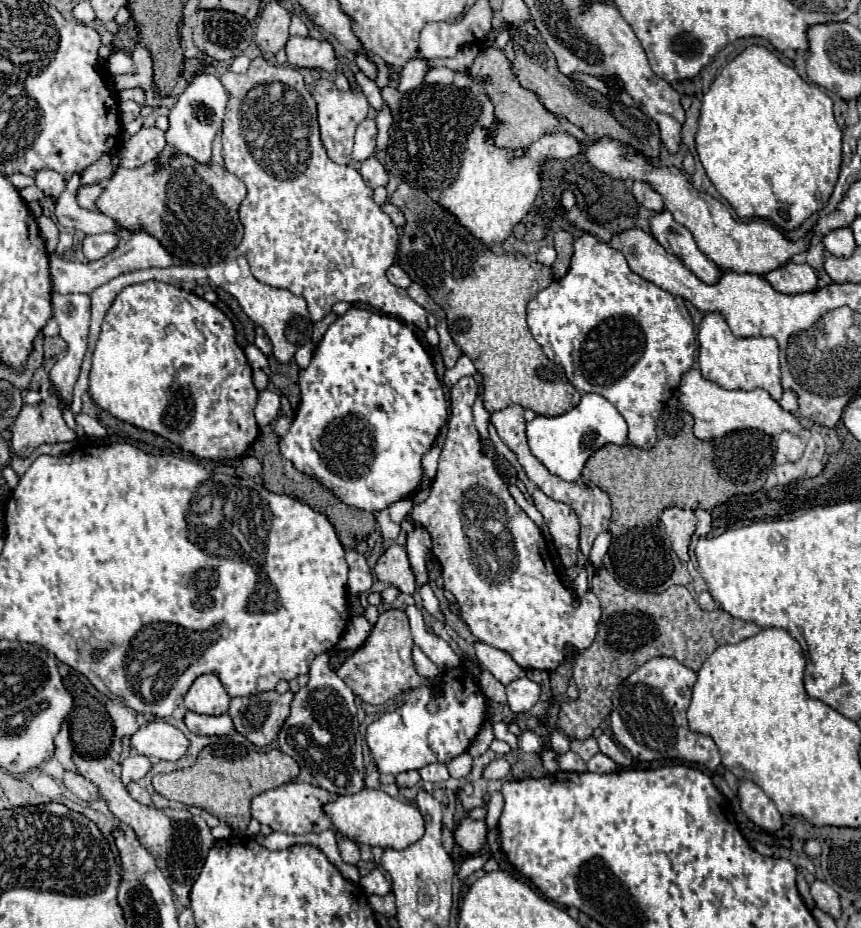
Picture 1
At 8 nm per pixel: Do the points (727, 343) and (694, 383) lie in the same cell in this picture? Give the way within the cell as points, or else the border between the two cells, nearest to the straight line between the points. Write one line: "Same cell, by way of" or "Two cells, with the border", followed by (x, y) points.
Two cells, with the border (696, 366), (696, 368), (700, 369), (702, 376), (706, 380), (715, 382), (724, 390), (740, 389), (750, 391), (762, 388)

